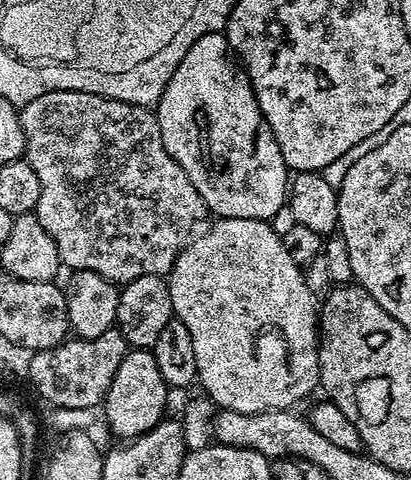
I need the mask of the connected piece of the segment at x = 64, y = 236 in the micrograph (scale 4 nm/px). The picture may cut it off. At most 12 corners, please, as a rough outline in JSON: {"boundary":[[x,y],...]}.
{"boundary":[[20,110],[60,264],[166,276],[208,214],[158,114]]}

